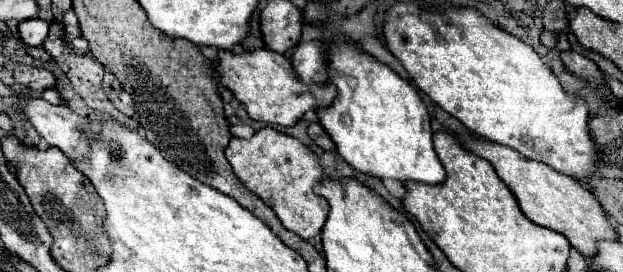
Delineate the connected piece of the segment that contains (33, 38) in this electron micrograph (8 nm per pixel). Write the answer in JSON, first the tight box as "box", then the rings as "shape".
{"box":[17,18,49,46],"shape":[[[31,18],[31,20],[25,20],[17,26],[19,30],[19,38],[23,44],[27,46],[41,46],[47,38],[47,32],[49,32],[49,24],[45,20],[39,20],[39,18]]]}

